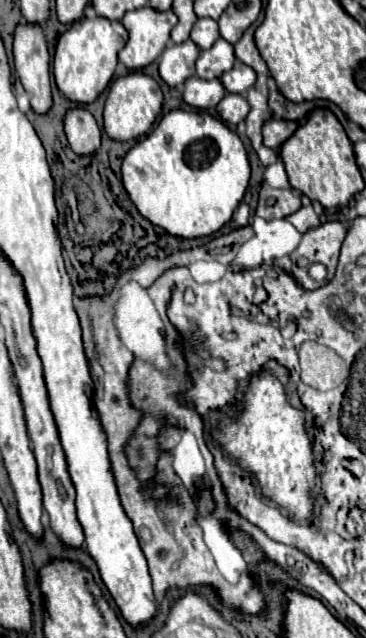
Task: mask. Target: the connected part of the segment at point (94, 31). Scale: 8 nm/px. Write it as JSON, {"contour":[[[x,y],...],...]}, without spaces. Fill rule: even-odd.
{"contour":[[[104,17],[84,19],[82,23],[74,23],[66,33],[60,35],[56,53],[54,53],[54,81],[60,93],[70,99],[72,103],[86,105],[96,101],[96,97],[108,87],[114,69],[116,69],[116,55],[126,45],[128,31],[120,21],[110,21]]]}

